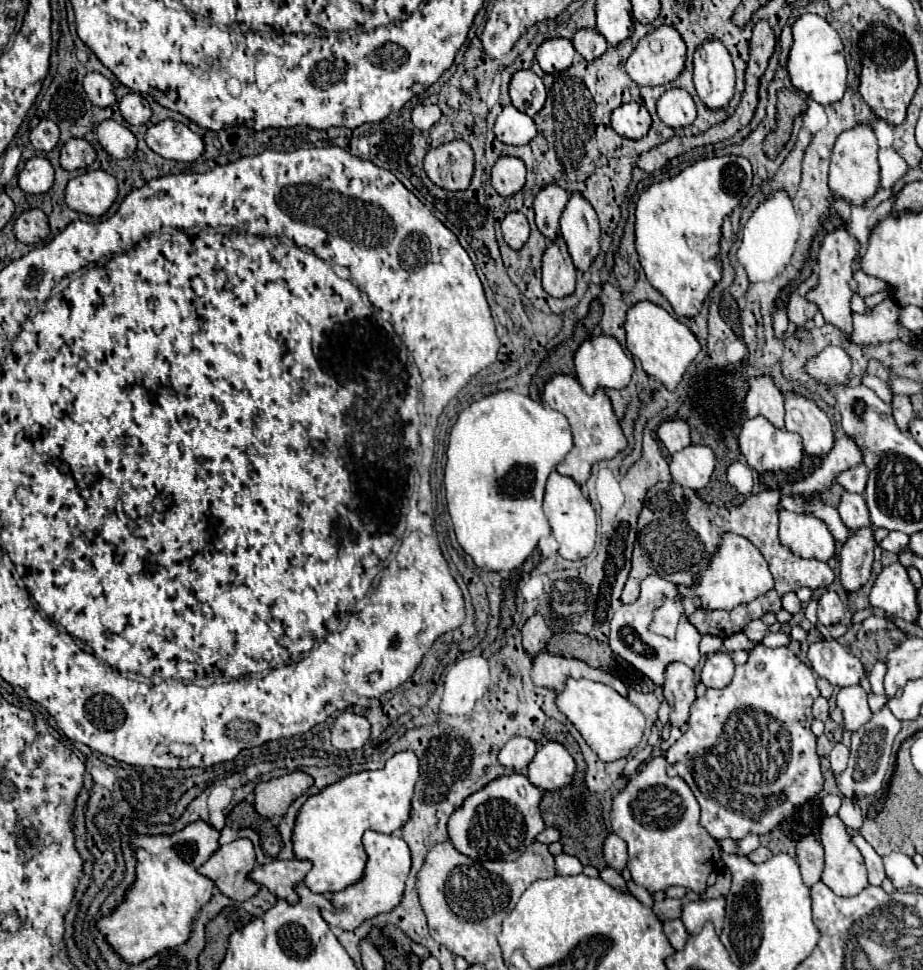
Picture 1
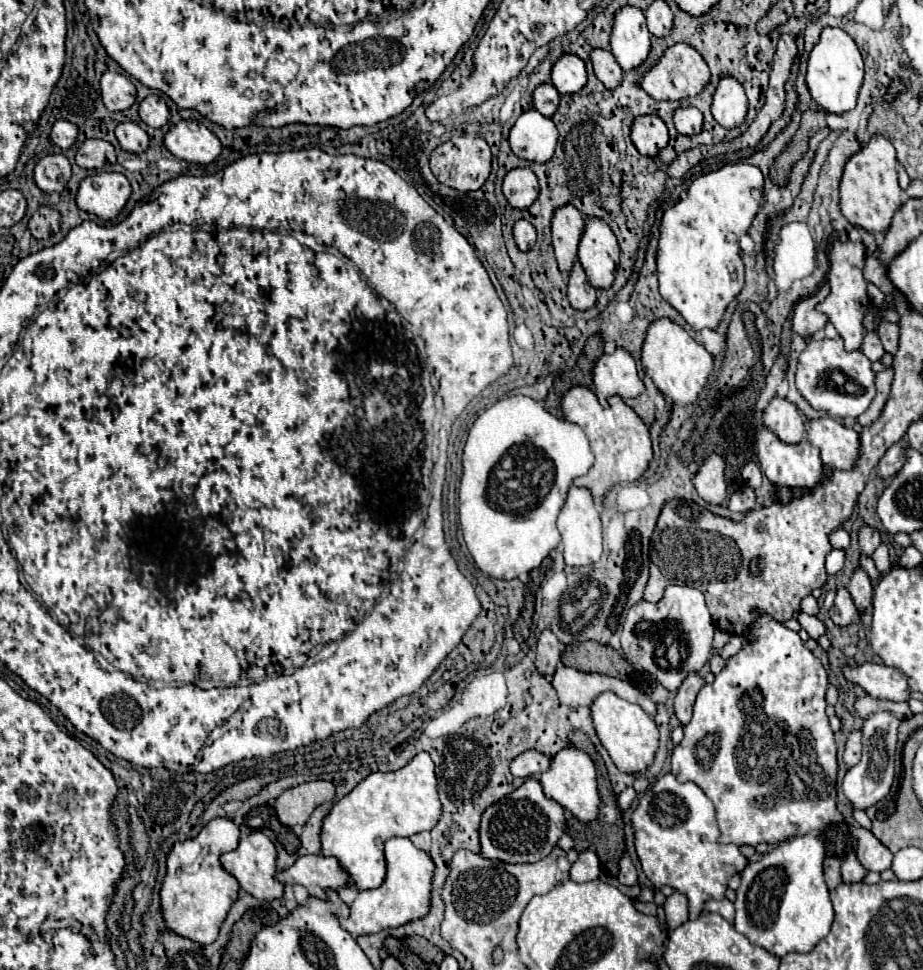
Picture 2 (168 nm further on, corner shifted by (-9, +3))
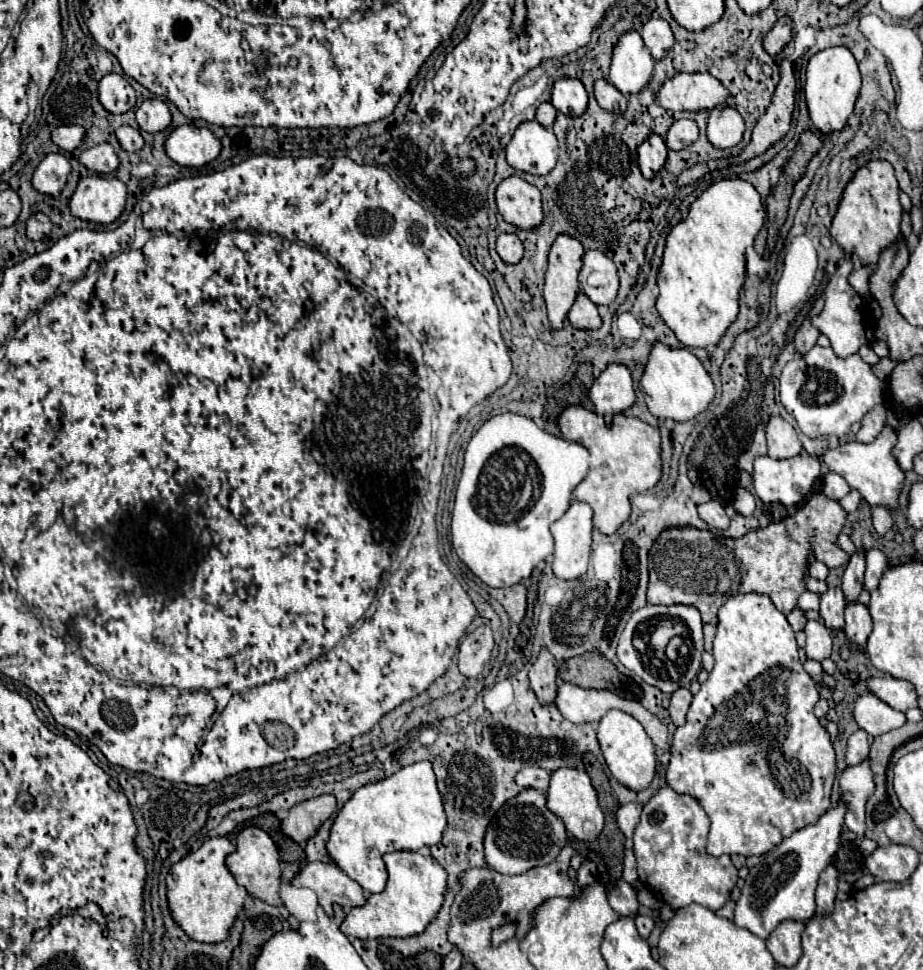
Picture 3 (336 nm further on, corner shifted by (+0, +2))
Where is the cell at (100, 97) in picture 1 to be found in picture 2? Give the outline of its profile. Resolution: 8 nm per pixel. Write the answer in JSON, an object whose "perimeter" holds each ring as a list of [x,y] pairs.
{"perimeter":[[[105,72],[101,78],[101,94],[107,110],[127,110],[135,104],[135,84],[119,72]]]}

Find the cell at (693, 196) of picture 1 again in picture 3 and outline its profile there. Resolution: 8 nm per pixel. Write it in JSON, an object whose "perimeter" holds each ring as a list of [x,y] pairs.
{"perimeter":[[[720,179],[716,183],[712,183],[702,195],[698,195],[698,199],[690,205],[688,209],[688,215],[684,221],[680,221],[678,225],[674,225],[666,237],[666,247],[664,247],[664,255],[662,255],[662,265],[660,265],[660,271],[658,271],[658,277],[656,277],[656,283],[658,283],[658,299],[656,299],[656,309],[660,313],[660,317],[664,319],[664,323],[676,333],[678,341],[684,343],[686,347],[710,347],[710,345],[716,345],[718,339],[724,335],[724,331],[728,329],[728,325],[736,319],[738,315],[738,293],[744,285],[744,277],[746,277],[746,247],[750,247],[754,243],[754,237],[756,233],[760,231],[762,223],[764,223],[764,217],[766,217],[766,211],[762,207],[762,197],[758,195],[758,191],[752,187],[752,183],[744,181],[744,179]]]}

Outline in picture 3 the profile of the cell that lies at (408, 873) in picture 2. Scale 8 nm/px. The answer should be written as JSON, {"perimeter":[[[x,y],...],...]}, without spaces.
{"perimeter":[[[394,851],[384,855],[388,869],[388,883],[384,891],[374,893],[364,905],[352,907],[340,925],[344,935],[357,939],[376,939],[376,937],[408,937],[418,935],[436,917],[444,897],[446,871],[422,851]]]}

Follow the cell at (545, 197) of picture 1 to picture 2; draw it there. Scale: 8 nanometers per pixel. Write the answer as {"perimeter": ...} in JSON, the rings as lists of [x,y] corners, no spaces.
{"perimeter":[[[563,206],[553,216],[553,248],[559,270],[569,276],[577,262],[577,246],[583,236],[585,218],[575,206]]]}

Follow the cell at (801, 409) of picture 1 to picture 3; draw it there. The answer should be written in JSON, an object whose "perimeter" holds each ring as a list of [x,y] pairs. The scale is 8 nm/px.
{"perimeter":[[[884,427],[882,433],[872,443],[860,443],[860,441],[842,441],[838,447],[826,447],[820,455],[822,467],[828,473],[838,473],[846,479],[850,487],[862,493],[868,505],[882,505],[882,507],[896,507],[898,493],[902,489],[904,471],[898,467],[896,459],[892,457],[892,447],[896,445],[896,431],[892,427]]]}

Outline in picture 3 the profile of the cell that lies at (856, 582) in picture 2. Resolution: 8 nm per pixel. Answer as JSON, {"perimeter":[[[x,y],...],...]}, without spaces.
{"perimeter":[[[860,601],[846,605],[846,627],[844,633],[858,645],[864,647],[866,639],[872,631],[872,617],[868,613],[868,607]]]}

